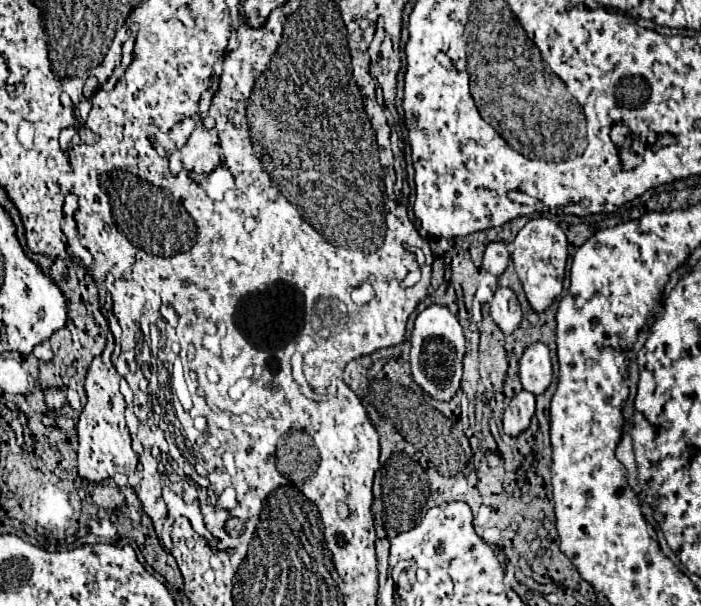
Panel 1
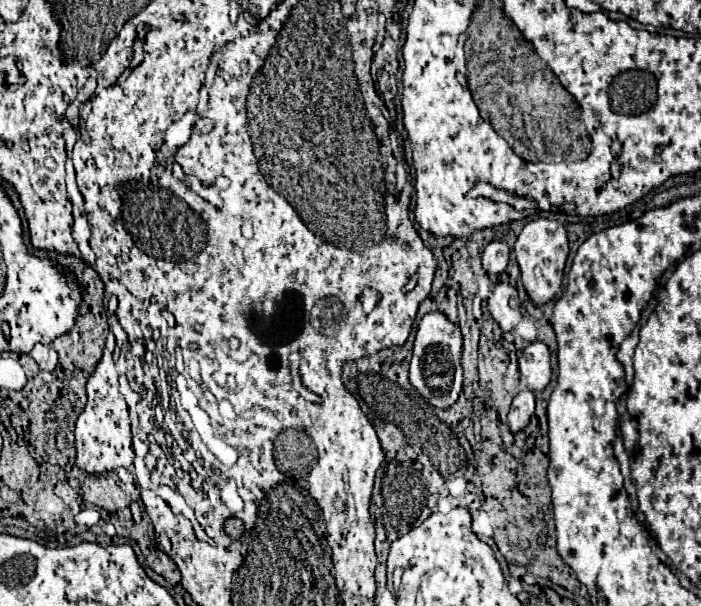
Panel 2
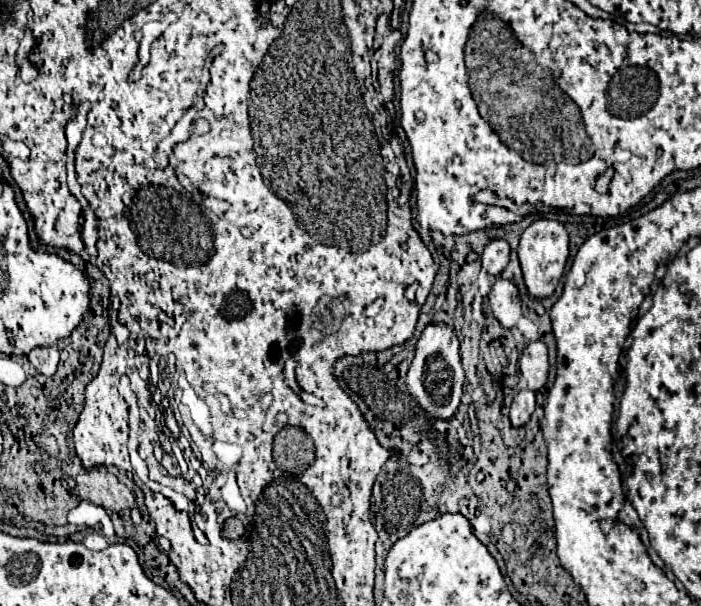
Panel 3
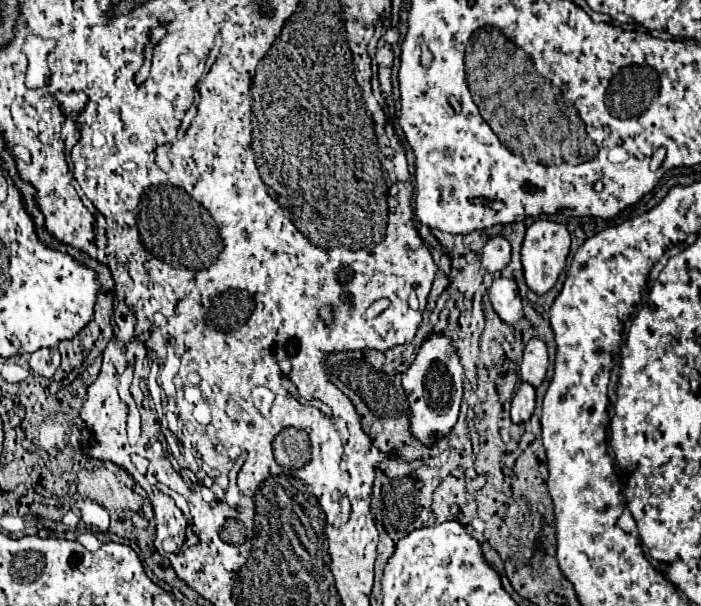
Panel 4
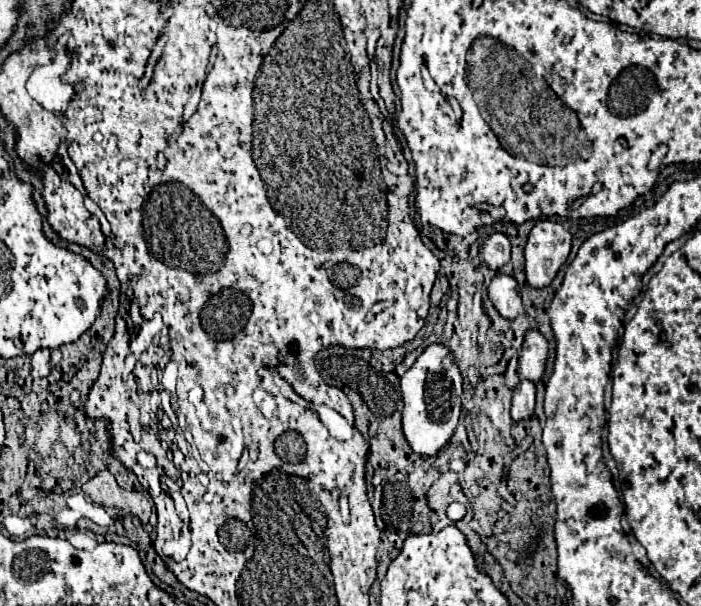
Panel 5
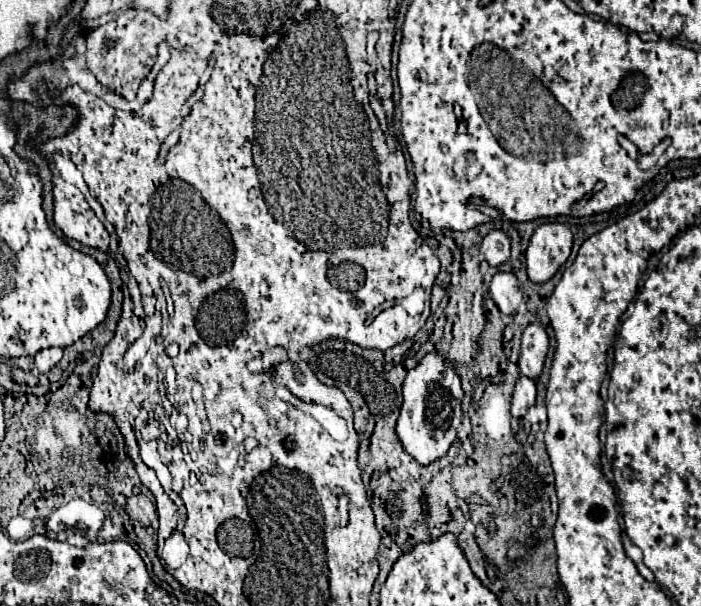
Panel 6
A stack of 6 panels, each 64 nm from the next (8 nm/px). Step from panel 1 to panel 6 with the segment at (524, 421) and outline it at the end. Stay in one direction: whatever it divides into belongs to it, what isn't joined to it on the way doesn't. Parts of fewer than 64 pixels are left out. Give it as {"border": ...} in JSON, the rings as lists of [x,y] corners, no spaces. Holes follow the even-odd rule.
{"border":[[[520,376],[514,388],[514,398],[512,398],[512,416],[524,416],[526,410],[534,404],[536,400],[536,382],[528,376]]]}

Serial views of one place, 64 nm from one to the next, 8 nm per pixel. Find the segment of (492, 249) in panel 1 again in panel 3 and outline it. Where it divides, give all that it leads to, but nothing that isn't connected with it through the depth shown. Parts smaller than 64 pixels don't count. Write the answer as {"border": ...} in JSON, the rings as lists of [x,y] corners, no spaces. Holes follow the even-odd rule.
{"border":[[[502,238],[500,240],[490,240],[480,258],[482,258],[482,268],[488,274],[496,276],[506,268],[506,264],[510,260],[510,246]]]}

